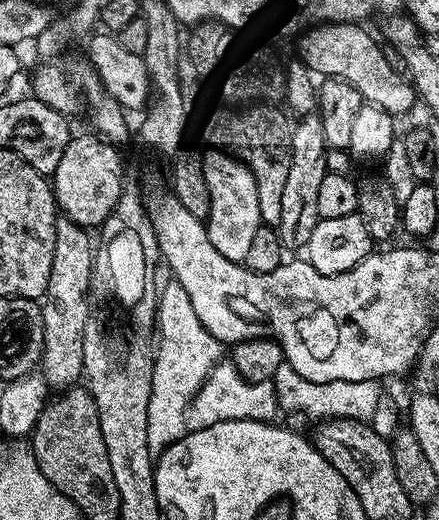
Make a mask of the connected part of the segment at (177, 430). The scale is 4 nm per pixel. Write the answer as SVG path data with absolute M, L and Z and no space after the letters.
M174 279L169 280L165 289L163 286L159 290L156 324L158 344L154 349L146 439L153 451L163 451L189 432L188 405L203 386L213 367L221 362L222 342L214 339L214 335L210 335L206 327L202 327L198 315L194 315L194 307L190 307L190 295L186 295L186 291L182 291L182 287Z

